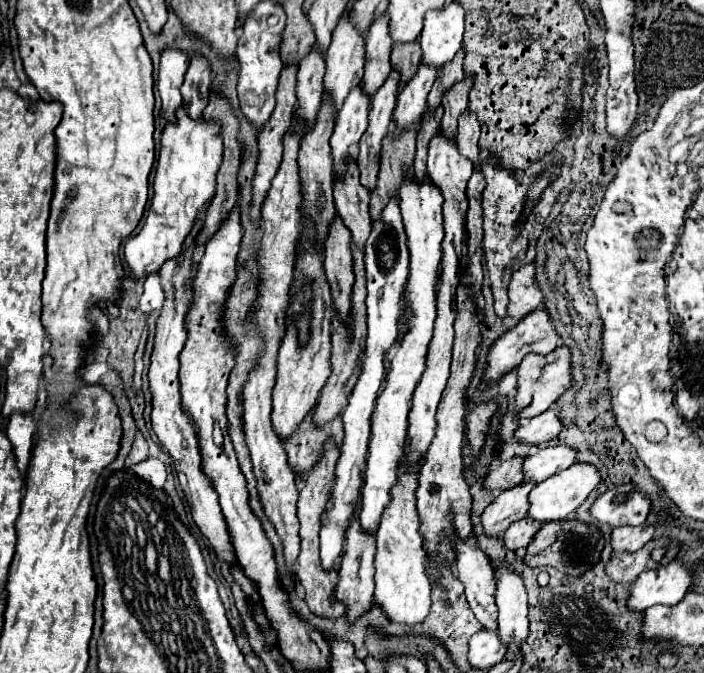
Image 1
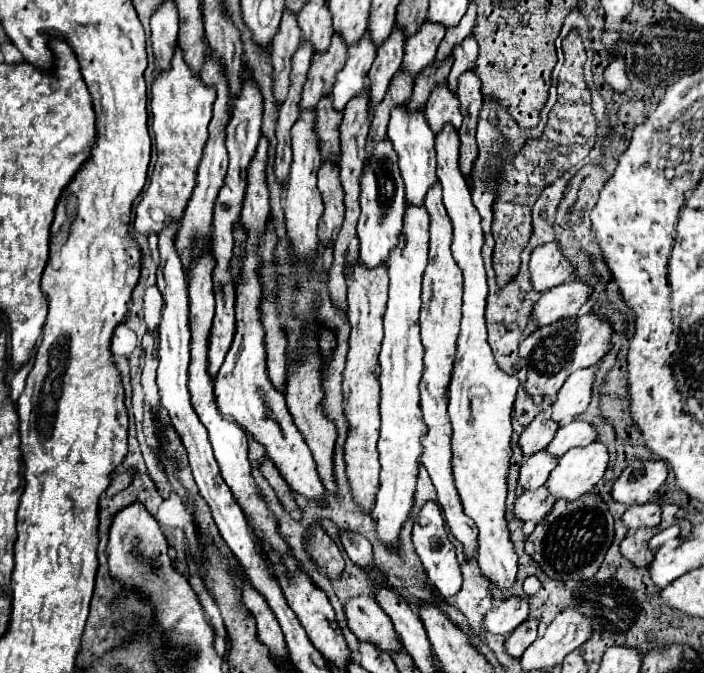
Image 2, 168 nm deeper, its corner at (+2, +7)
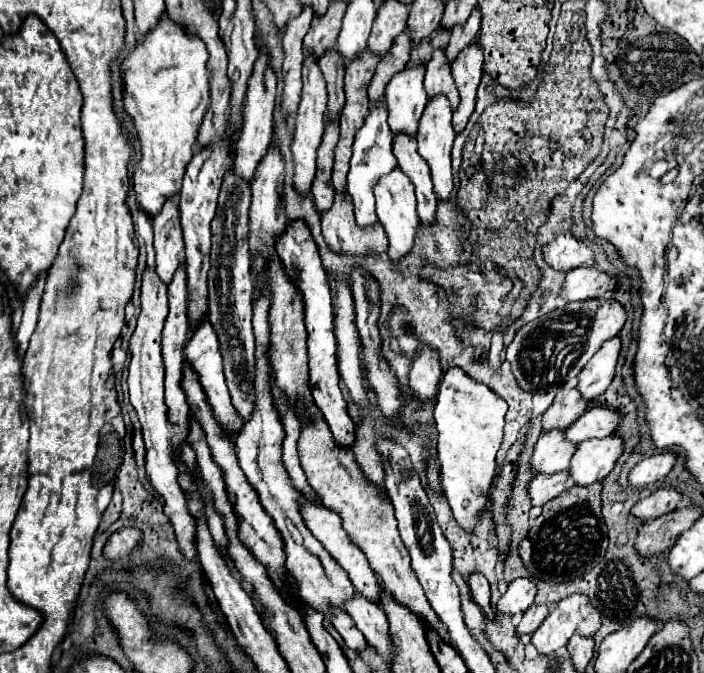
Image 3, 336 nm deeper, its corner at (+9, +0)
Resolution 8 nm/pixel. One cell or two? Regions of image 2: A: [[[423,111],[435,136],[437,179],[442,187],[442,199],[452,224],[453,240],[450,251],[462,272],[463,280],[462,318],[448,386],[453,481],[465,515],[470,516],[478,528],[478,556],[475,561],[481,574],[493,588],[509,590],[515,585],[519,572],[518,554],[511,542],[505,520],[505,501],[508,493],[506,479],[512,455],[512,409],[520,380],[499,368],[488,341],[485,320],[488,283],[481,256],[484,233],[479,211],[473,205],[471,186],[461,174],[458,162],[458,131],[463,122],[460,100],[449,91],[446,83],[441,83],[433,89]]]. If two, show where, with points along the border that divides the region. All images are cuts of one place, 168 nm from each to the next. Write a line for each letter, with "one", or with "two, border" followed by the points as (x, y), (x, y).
A: two, border (457, 131), (450, 124), (447, 124), (436, 136)

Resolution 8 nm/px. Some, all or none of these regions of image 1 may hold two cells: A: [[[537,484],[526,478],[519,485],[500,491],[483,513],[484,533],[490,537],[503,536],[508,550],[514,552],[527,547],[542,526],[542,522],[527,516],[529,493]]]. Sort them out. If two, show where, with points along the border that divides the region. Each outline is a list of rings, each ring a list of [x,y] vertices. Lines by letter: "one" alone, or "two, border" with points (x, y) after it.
A: two, border (526, 516), (515, 520), (502, 535)

